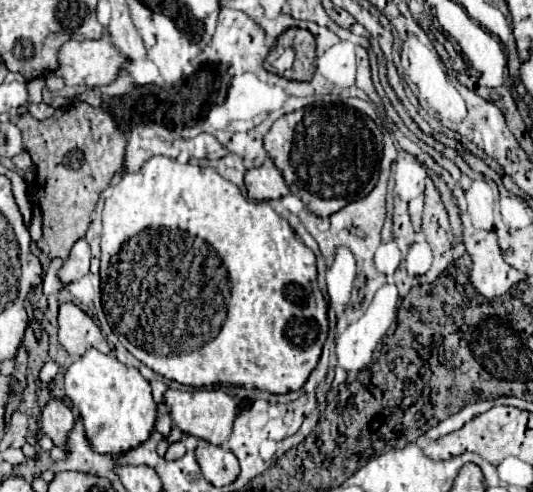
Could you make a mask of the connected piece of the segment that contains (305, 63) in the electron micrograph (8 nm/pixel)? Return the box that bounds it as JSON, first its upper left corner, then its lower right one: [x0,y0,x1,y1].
[277,29,315,81]

